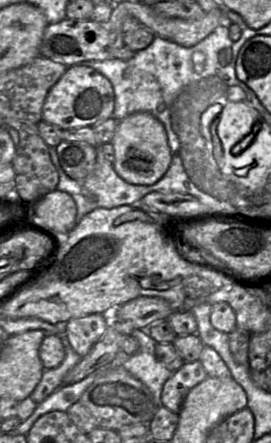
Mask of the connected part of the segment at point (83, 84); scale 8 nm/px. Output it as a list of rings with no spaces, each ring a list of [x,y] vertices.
[[[82,65],[68,67],[50,89],[43,104],[43,120],[62,130],[92,127],[98,122],[113,118],[115,95],[111,82],[97,70]]]

